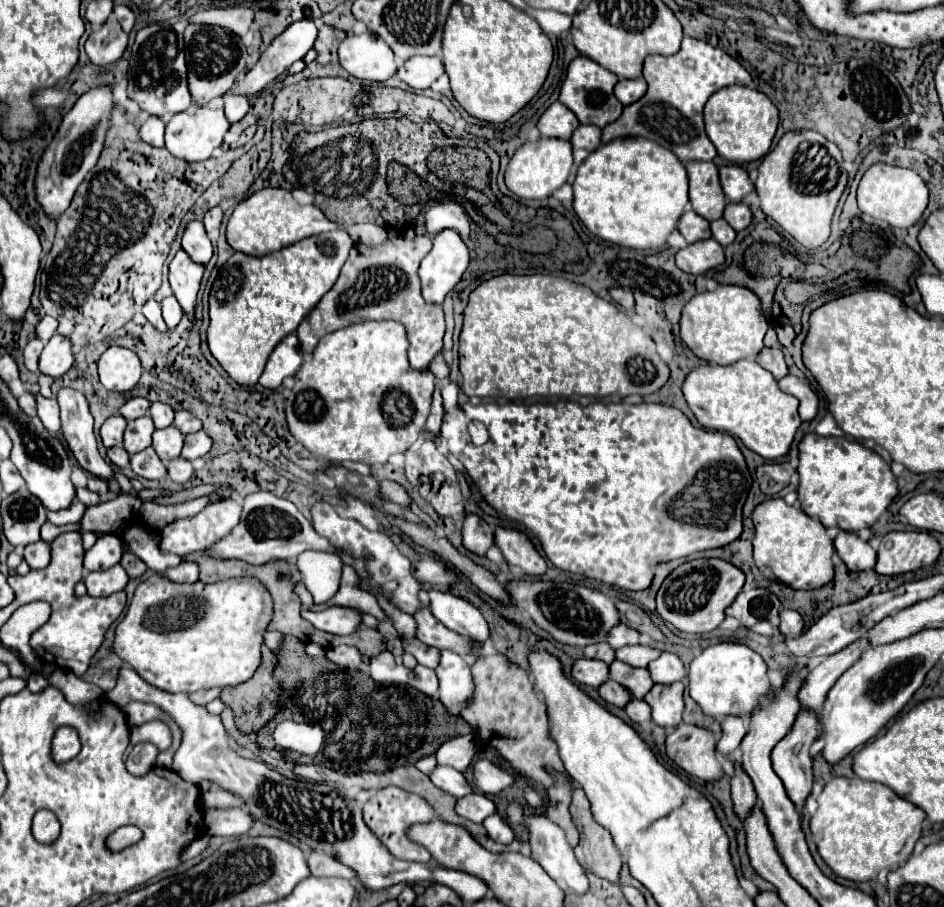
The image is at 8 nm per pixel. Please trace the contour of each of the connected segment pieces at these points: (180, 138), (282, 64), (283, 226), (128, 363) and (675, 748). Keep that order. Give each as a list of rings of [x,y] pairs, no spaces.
[[[198,108],[196,114],[180,112],[166,124],[166,150],[172,152],[172,156],[186,160],[186,162],[200,162],[206,160],[214,148],[218,148],[224,140],[224,134],[228,132],[230,122],[224,116],[224,108]]]
[[[304,18],[304,20],[298,20],[294,24],[290,24],[278,38],[272,40],[272,44],[266,48],[266,52],[260,56],[260,60],[256,62],[256,66],[246,72],[246,76],[240,80],[238,86],[234,86],[230,92],[232,94],[242,94],[242,96],[250,96],[250,94],[256,94],[260,90],[264,90],[270,82],[278,80],[296,60],[304,58],[306,52],[314,46],[314,40],[318,36],[318,28],[316,28],[316,22],[310,20],[310,18]]]
[[[262,188],[234,208],[226,226],[226,236],[228,244],[236,252],[248,256],[264,256],[294,242],[300,242],[302,238],[308,238],[312,234],[336,228],[340,226],[336,222],[330,222],[314,204],[298,204],[294,196],[284,188]]]
[[[112,346],[102,354],[98,362],[98,372],[100,372],[100,382],[108,390],[128,392],[138,384],[142,374],[142,364],[132,350]]]
[[[684,722],[678,724],[666,736],[666,754],[676,766],[700,780],[716,782],[724,776],[724,770],[716,760],[714,734],[706,728]]]

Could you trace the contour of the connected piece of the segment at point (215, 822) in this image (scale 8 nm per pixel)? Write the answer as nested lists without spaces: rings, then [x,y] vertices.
[[[204,808],[204,824],[210,836],[242,836],[252,828],[254,818],[242,808]]]

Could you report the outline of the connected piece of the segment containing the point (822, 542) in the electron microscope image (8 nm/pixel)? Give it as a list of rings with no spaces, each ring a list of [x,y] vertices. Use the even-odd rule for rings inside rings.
[[[770,498],[754,510],[754,560],[756,566],[770,574],[774,580],[784,582],[794,590],[822,588],[834,578],[832,554],[834,544],[826,534],[826,528],[804,514],[798,506],[784,504],[782,498]]]

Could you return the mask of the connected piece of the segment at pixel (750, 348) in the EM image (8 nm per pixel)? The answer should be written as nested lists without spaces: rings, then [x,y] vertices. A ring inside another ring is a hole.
[[[718,286],[714,292],[696,294],[682,312],[680,332],[686,346],[710,364],[732,364],[740,358],[756,358],[764,348],[762,340],[768,330],[768,320],[758,296],[742,286]]]

